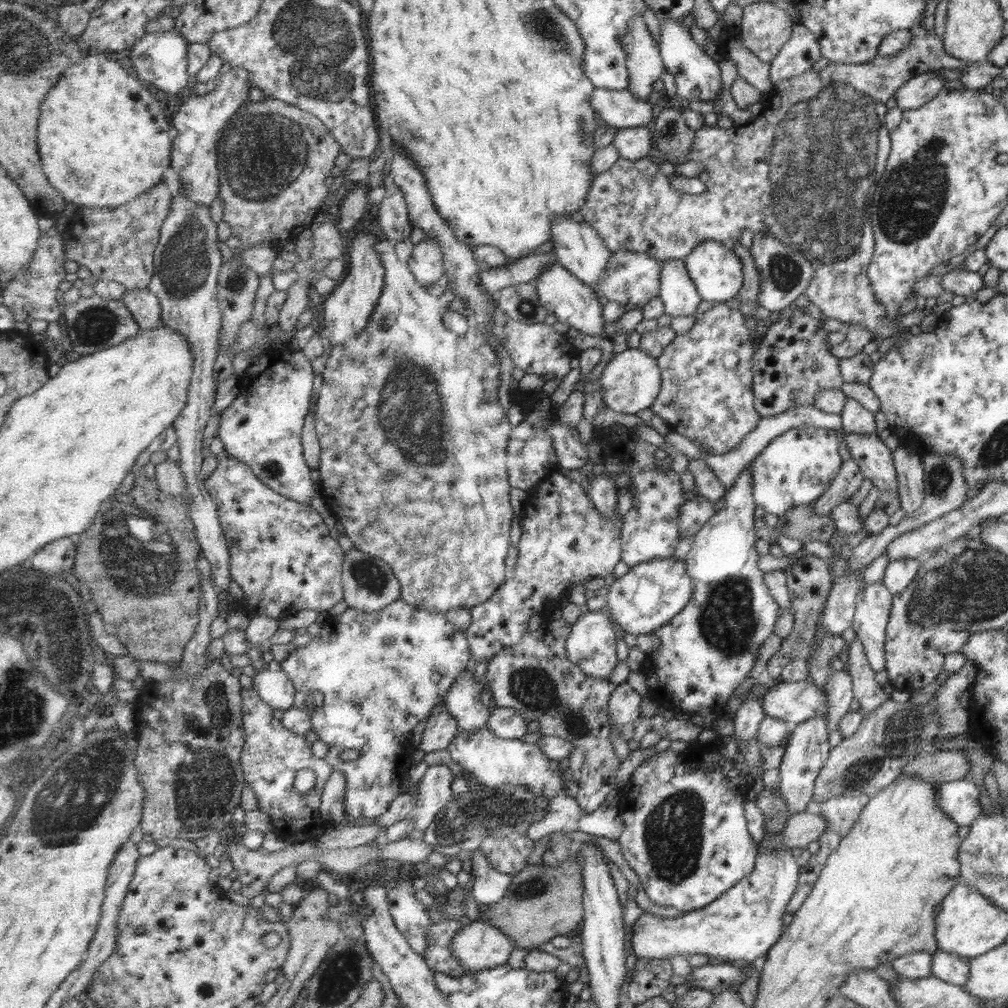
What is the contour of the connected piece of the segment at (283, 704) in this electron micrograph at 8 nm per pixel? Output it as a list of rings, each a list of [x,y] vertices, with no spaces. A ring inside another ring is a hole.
[[[270,661],[256,673],[252,689],[261,694],[262,699],[273,708],[289,710],[295,704],[297,690],[291,678],[281,670],[279,663]]]

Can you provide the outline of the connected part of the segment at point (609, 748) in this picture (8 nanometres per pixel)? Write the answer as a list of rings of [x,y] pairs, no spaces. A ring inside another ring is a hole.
[[[562,618],[553,622],[543,621],[537,630],[527,631],[515,646],[498,652],[490,659],[483,678],[497,706],[513,708],[527,720],[538,722],[543,735],[563,738],[575,745],[574,751],[567,756],[568,768],[573,781],[581,788],[576,797],[577,802],[586,813],[591,813],[603,808],[601,804],[607,800],[609,790],[620,789],[617,786],[617,772],[622,760],[612,743],[613,722],[608,709],[615,687],[608,680],[589,676],[568,657],[567,644],[572,629],[573,625]]]

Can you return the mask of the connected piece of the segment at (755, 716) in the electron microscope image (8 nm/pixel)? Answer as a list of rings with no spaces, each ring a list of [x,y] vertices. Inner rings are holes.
[[[747,695],[731,716],[734,736],[745,740],[745,742],[756,738],[759,722],[765,718],[762,708],[757,701],[755,695]]]

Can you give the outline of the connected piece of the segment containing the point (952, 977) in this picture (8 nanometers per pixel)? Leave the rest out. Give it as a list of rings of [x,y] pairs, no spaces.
[[[937,949],[931,954],[930,974],[939,980],[957,986],[966,983],[969,967],[966,959]]]

